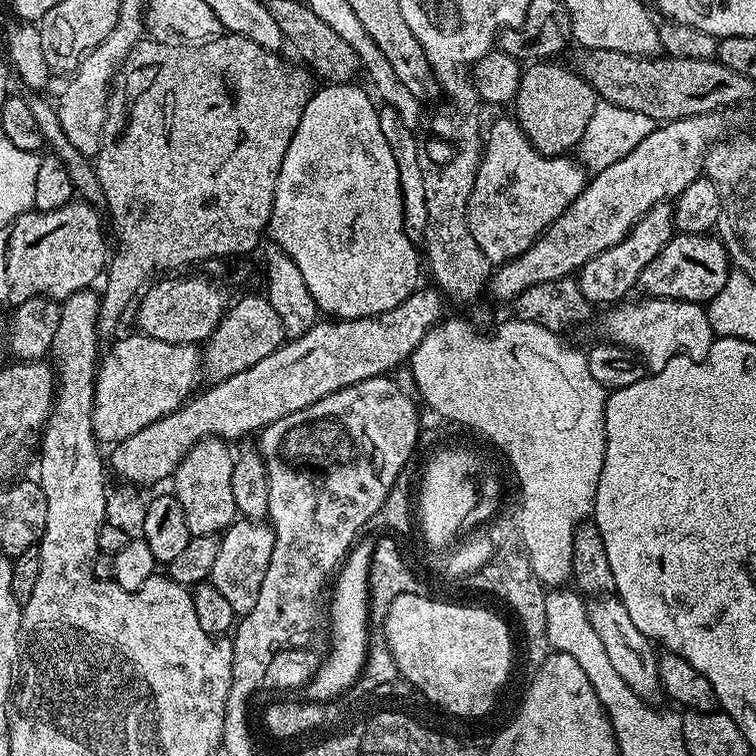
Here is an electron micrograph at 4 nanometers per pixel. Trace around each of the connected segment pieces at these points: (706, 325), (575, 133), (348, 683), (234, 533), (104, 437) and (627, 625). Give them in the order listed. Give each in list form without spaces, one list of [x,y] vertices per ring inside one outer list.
[[[655,298],[641,299],[641,304],[621,303],[619,306],[612,306],[600,320],[600,332],[605,341],[609,344],[620,344],[635,352],[644,361],[645,369],[659,370],[664,368],[676,356],[687,356],[689,360],[705,360],[714,339],[714,333],[708,313],[701,305],[691,304],[685,300],[657,300]]]
[[[532,62],[520,73],[520,90],[514,101],[514,119],[543,156],[562,156],[579,145],[598,103],[596,92],[567,63]]]
[[[361,537],[345,556],[334,578],[330,592],[330,630],[332,632],[332,650],[330,656],[323,659],[313,681],[304,686],[303,697],[312,703],[334,701],[353,686],[364,669],[368,653],[368,638],[370,633],[369,586],[370,562],[374,552],[375,539]]]
[[[237,518],[224,529],[219,541],[218,559],[214,561],[210,582],[230,602],[236,614],[254,610],[258,590],[262,590],[262,578],[266,578],[266,570],[270,566],[270,554],[274,554],[276,534],[271,523]]]
[[[143,334],[124,336],[108,353],[103,353],[96,369],[96,393],[92,402],[92,432],[101,445],[115,446],[121,440],[138,434],[146,426],[175,412],[193,395],[200,372],[202,376],[202,352],[195,344],[171,344],[158,342]]]
[[[609,594],[593,599],[586,608],[590,626],[598,630],[598,638],[602,638],[602,647],[613,664],[614,670],[618,670],[618,678],[626,682],[634,690],[634,694],[645,698],[652,698],[655,692],[661,691],[658,678],[657,653],[652,653],[653,641],[648,639],[638,626],[634,626],[630,614],[626,614],[626,606],[615,595]]]

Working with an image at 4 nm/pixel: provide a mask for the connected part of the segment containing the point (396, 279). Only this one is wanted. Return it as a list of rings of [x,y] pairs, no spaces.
[[[353,82],[339,85],[338,90],[317,91],[308,100],[306,110],[298,122],[298,130],[294,134],[294,138],[290,138],[286,158],[282,158],[282,170],[276,179],[272,213],[268,219],[266,229],[267,235],[269,237],[272,235],[270,237],[271,243],[280,247],[294,262],[294,266],[298,266],[298,271],[302,273],[302,279],[306,282],[306,290],[310,290],[317,309],[325,317],[338,320],[361,320],[367,316],[380,316],[383,312],[394,310],[394,306],[406,302],[408,295],[416,291],[421,283],[420,268],[422,272],[421,253],[404,229],[404,211],[402,210],[402,198],[400,197],[398,166],[394,163],[394,154],[390,151],[386,137],[382,134],[377,105],[372,105],[373,97],[371,95],[368,97],[358,85],[359,83]]]

